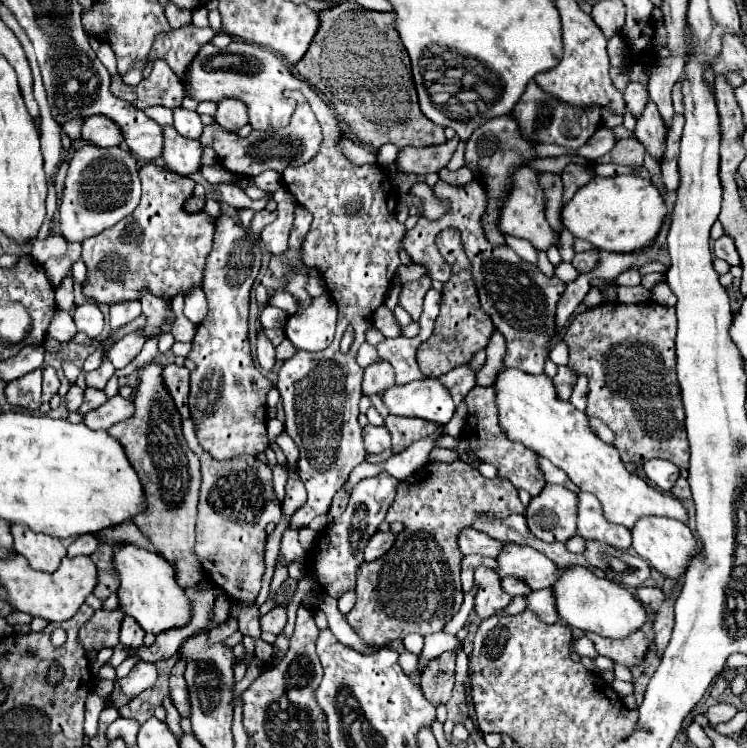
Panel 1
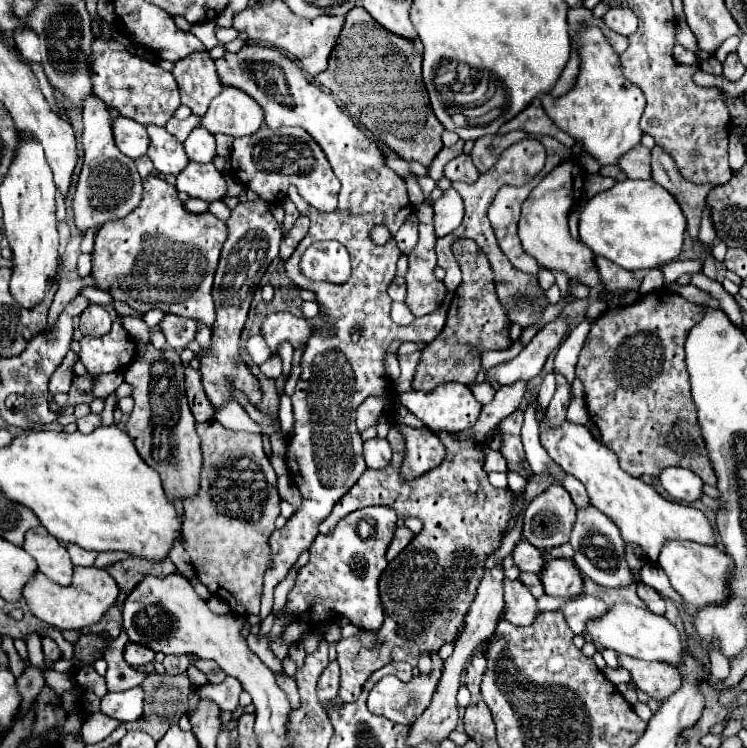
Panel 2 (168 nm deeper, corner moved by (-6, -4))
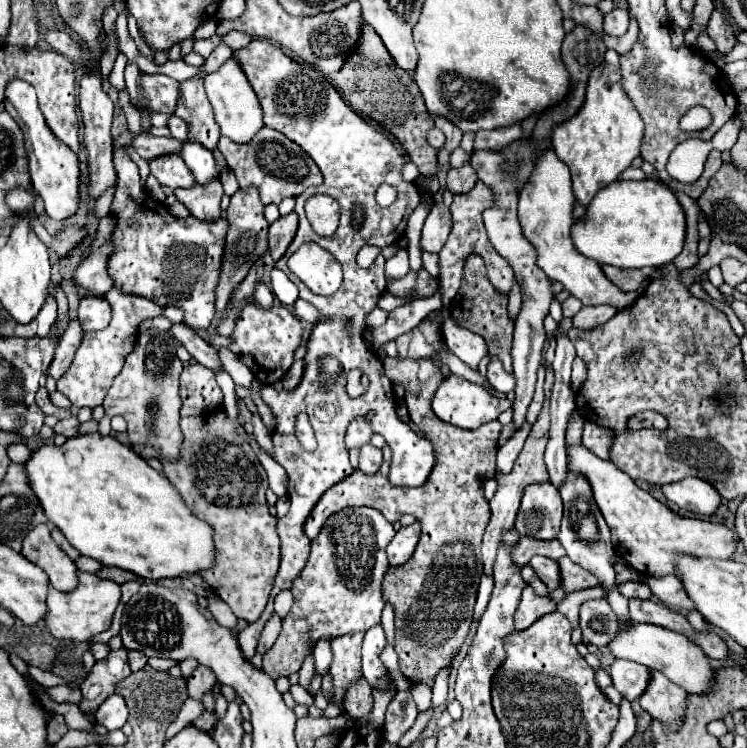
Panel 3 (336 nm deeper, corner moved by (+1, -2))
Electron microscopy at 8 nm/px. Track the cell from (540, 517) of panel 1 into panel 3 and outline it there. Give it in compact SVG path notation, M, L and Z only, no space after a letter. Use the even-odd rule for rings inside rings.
M533 483L525 489L515 529L533 539L555 539L563 517L563 501L553 483Z

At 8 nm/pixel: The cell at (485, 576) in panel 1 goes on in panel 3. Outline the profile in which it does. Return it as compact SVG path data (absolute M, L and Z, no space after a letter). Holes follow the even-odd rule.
M525 585L517 613L513 617L515 629L523 631L531 623L535 623L537 617L543 617L545 613L551 613L551 611L555 611L555 601L551 597L537 597L533 593L533 589L529 589L529 585Z

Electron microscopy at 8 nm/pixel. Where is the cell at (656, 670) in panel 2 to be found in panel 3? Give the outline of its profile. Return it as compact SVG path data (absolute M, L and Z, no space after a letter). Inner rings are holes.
M651 669L649 685L639 697L639 703L653 719L665 721L673 729L681 715L685 715L685 697L685 689L677 687L665 675Z

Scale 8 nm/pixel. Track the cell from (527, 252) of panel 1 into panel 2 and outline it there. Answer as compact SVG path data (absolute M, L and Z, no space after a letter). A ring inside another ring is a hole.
M540 267L537 279L543 291L547 291L551 286L556 283L553 272L546 268Z

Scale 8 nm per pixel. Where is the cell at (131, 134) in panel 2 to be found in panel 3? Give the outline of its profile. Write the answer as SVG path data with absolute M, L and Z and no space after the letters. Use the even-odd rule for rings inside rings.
M137 133L137 135L133 135L131 145L145 161L151 161L151 159L155 159L159 155L179 153L183 141L177 141L173 137L155 137L151 133Z

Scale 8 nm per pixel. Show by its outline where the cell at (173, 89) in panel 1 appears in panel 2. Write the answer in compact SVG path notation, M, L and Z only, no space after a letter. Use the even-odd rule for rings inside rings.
M94 39L92 53L88 55L90 73L92 73L92 89L108 107L116 107L120 115L134 119L142 125L164 127L172 113L180 107L180 93L174 81L174 75L152 65L148 61L140 61L140 57L130 55L120 43Z

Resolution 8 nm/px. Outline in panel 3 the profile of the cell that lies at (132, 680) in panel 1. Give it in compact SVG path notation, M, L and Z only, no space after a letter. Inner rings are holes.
M117 693L109 695L97 709L97 723L105 725L109 731L121 729L127 723L129 709L125 705L125 699Z

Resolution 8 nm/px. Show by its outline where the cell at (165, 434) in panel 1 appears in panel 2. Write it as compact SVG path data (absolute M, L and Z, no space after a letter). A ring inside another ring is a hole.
M148 345L142 359L134 361L124 371L124 381L132 385L134 399L134 411L126 423L126 429L140 457L160 473L164 491L170 501L176 497L186 499L196 495L200 485L202 451L194 427L194 417L186 401L184 365L180 355L172 347L156 349L154 345Z

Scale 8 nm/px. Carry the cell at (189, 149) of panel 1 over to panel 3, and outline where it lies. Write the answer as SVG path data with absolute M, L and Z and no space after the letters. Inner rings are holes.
M209 181L209 185L193 185L193 189L175 189L175 197L197 219L217 219L221 215L219 203L223 197L221 181Z

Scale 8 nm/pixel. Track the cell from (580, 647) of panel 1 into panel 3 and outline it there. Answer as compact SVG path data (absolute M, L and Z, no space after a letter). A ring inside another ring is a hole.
M615 659L609 673L613 677L613 687L621 693L623 699L630 702L639 699L649 681L649 669L627 659Z

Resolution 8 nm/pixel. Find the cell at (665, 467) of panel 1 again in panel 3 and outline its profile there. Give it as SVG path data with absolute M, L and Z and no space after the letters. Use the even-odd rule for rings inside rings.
M687 477L677 483L663 485L661 489L671 503L695 515L711 515L721 503L721 495L707 481L697 477Z

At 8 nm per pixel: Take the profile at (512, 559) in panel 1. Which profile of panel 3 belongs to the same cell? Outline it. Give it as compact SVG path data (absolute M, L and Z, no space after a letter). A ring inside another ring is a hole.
M563 557L559 561L559 573L561 573L561 589L565 593L573 593L573 591L579 591L579 589L599 585L597 577L593 577L585 569L581 569L577 563L569 561L569 557Z

